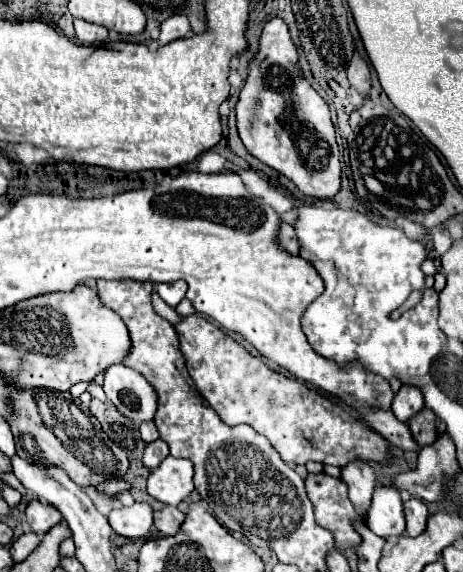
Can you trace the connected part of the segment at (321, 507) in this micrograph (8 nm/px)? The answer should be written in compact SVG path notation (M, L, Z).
M324 471L308 473L306 491L308 491L308 499L314 505L314 515L316 515L318 525L322 525L324 529L328 529L334 535L336 549L342 553L358 549L358 541L362 541L362 537L358 537L358 533L354 533L354 521L366 521L366 517L358 517L358 513L354 513L352 501L348 499L348 493L346 493L346 483L340 481L338 477L326 475Z

